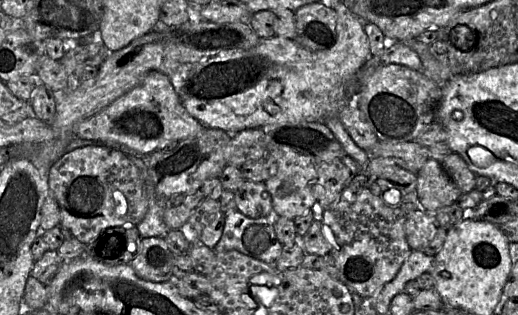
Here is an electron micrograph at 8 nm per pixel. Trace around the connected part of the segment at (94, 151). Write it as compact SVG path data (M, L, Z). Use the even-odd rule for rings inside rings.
M99 145L74 149L58 159L48 173L48 192L58 202L61 217L60 227L67 229L73 237L85 245L108 228L136 227L148 210L147 183L142 171L125 153Z

